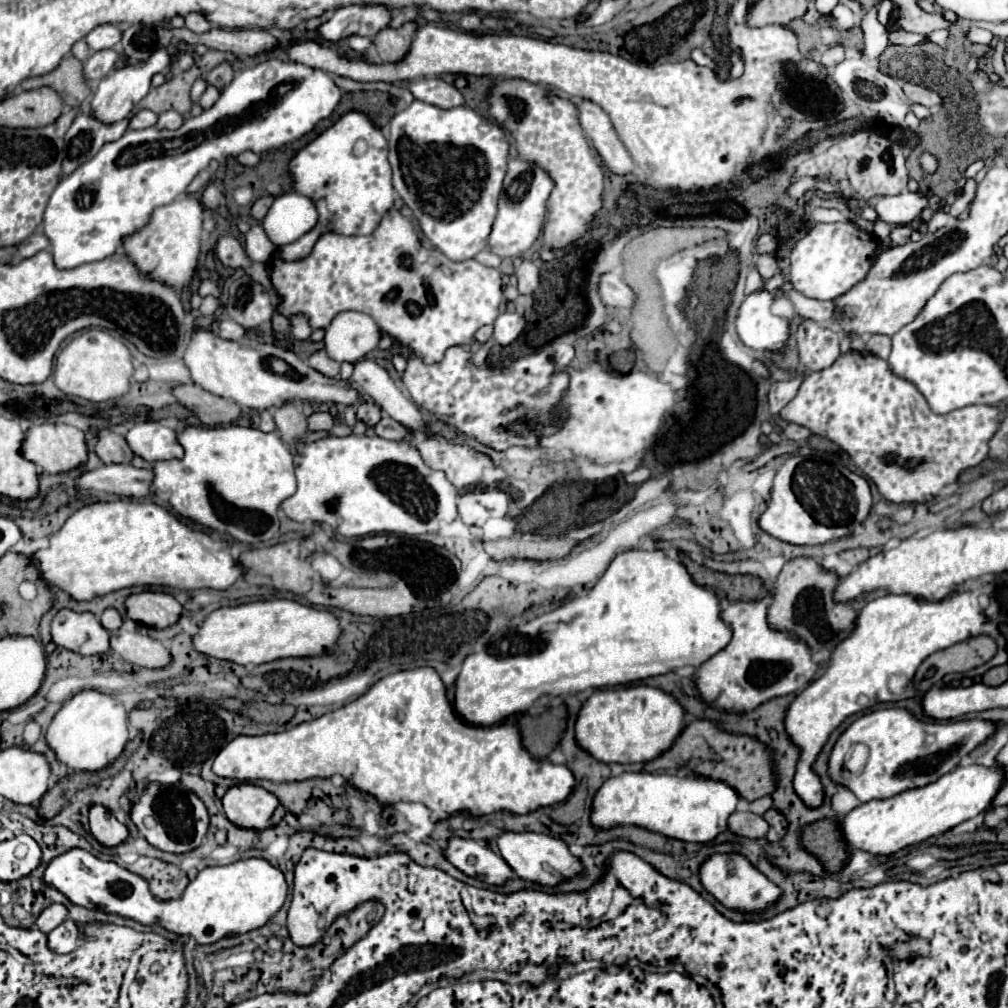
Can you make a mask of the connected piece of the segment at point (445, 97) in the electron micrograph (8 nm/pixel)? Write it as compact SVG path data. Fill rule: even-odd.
M422 77L410 83L408 91L414 95L414 99L420 99L424 103L442 107L442 109L452 109L464 103L464 97L460 95L460 91L442 81L440 77Z

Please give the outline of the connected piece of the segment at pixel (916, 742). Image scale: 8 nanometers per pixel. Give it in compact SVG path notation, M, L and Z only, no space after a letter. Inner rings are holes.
M878 709L858 717L836 741L828 771L834 783L850 789L862 803L872 799L888 799L906 789L922 787L936 781L938 777L952 771L974 747L984 743L994 735L996 725L988 721L918 721L906 709ZM854 743L864 743L870 749L866 769L860 775L846 775L842 781L842 759L848 753L848 747Z

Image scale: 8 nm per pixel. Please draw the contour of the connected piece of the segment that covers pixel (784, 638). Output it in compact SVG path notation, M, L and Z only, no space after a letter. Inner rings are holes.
M762 599L762 601L742 601L742 603L732 603L732 605L724 605L722 609L722 619L732 627L734 635L732 641L728 643L726 649L718 651L714 657L710 657L700 669L698 669L698 689L704 701L708 701L714 707L726 709L726 711L752 711L754 707L758 707L760 703L766 703L774 697L782 697L794 691L802 691L806 689L812 679L820 673L822 665L816 663L812 659L812 649L798 639L794 633L790 631L782 631L782 629L772 629L768 623L768 607L770 601Z

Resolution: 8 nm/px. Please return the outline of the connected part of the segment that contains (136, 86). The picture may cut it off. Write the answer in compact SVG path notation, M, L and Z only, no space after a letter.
M162 47L158 51L154 51L150 55L150 59L144 59L142 63L128 63L124 65L122 69L114 69L108 77L104 77L100 83L98 83L98 89L94 93L94 99L90 103L90 111L96 115L96 119L100 119L102 123L114 123L114 121L120 121L124 117L130 115L132 111L132 105L136 105L138 101L142 101L148 91L150 91L150 85L152 85L152 77L156 73L164 73L168 71L170 67L170 55L168 51Z

